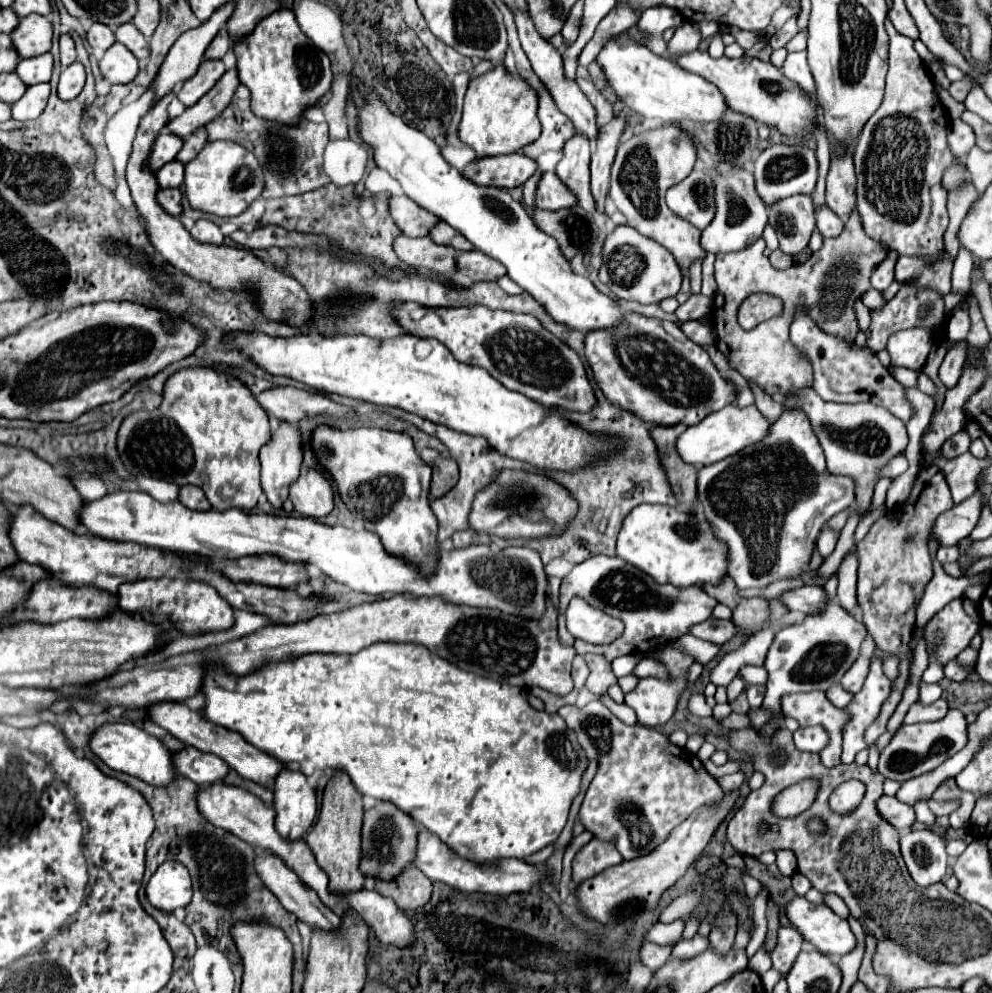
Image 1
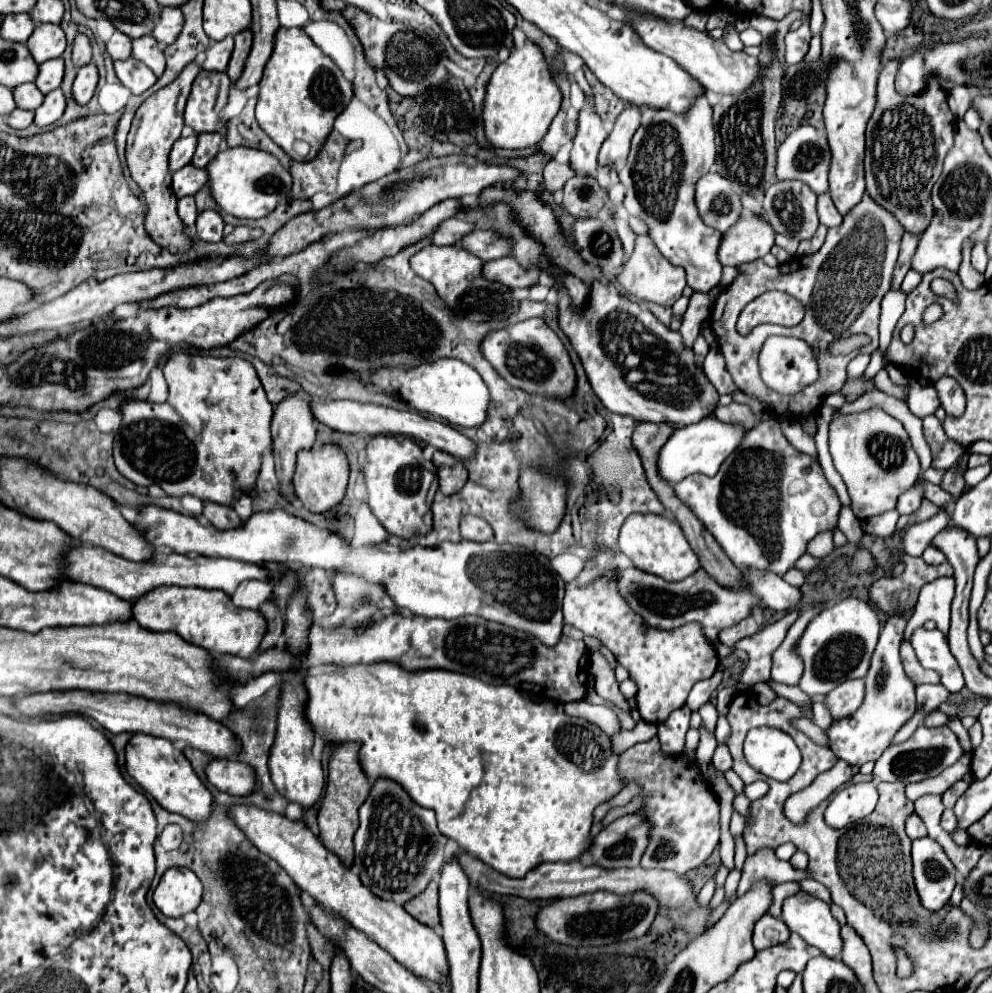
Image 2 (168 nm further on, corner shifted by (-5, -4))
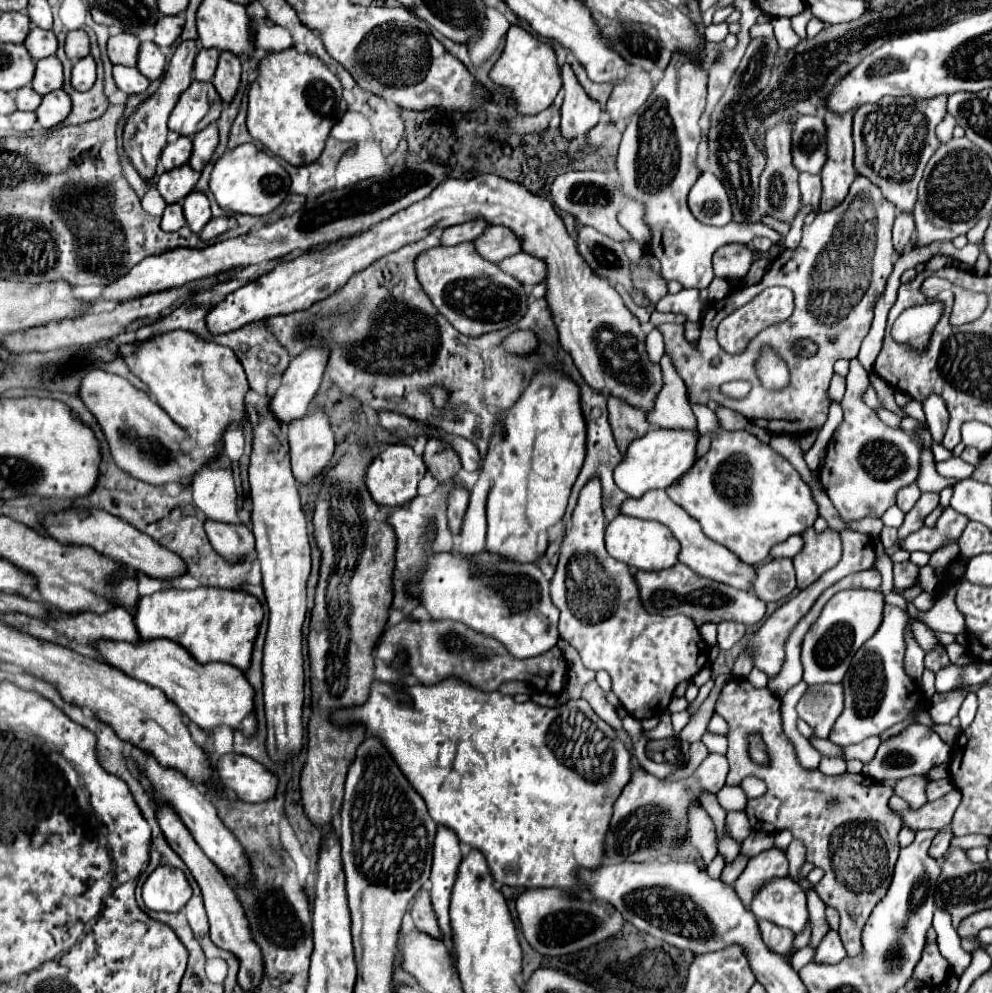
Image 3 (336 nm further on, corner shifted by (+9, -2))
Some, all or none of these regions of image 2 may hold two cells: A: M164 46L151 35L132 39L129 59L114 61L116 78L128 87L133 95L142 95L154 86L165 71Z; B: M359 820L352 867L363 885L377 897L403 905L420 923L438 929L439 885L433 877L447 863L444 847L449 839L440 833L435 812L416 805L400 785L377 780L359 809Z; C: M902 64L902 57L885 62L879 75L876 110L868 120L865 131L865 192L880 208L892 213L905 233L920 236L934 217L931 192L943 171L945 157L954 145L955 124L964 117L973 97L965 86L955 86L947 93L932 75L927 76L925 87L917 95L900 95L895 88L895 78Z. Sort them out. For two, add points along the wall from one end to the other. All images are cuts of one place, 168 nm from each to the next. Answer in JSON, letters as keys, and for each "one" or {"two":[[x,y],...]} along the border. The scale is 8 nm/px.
{"A":{"two":[[131,56],[143,62],[156,78]]},"B":{"two":[[433,880],[417,893],[402,904]]},"C":{"two":[[948,93],[946,96],[948,107],[957,119]]}}

